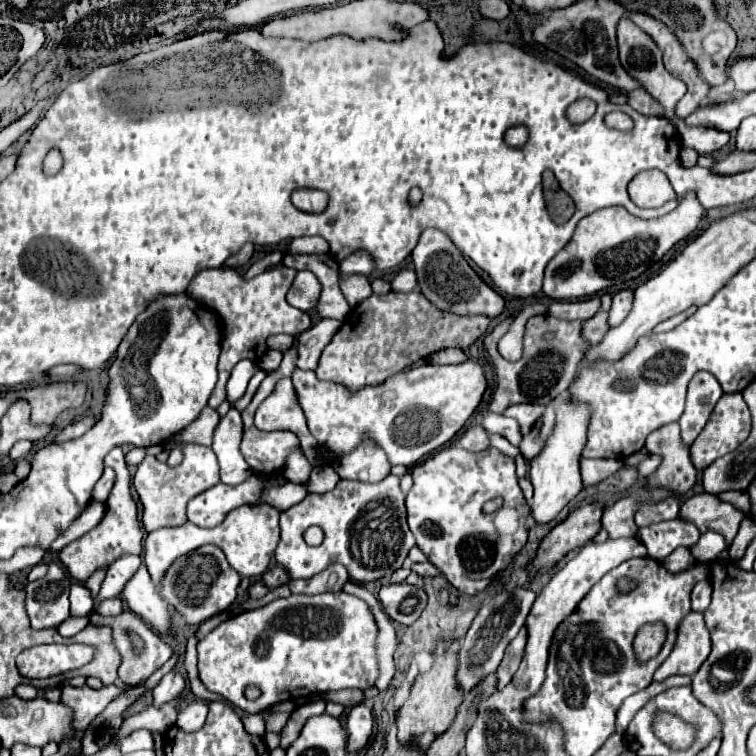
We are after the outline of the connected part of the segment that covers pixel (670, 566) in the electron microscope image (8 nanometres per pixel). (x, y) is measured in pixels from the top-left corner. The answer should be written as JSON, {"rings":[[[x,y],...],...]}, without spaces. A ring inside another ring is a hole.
{"rings":[[[678,547],[676,551],[672,551],[672,553],[662,561],[662,565],[664,565],[670,573],[682,573],[684,569],[690,569],[694,563],[696,563],[696,559],[692,557],[690,549],[686,549],[686,547]]]}

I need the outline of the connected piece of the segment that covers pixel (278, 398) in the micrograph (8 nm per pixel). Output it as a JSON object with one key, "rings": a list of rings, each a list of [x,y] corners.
{"rings":[[[282,379],[276,383],[270,397],[256,411],[256,427],[262,431],[292,431],[300,439],[304,455],[312,465],[316,465],[316,443],[312,443],[312,437],[308,435],[306,419],[296,403],[292,379]]]}

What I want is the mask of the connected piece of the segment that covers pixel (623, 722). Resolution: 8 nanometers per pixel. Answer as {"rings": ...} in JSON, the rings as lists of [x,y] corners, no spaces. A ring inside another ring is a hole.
{"rings":[[[668,677],[668,679],[660,681],[660,683],[654,681],[654,683],[650,683],[648,689],[638,691],[634,697],[628,697],[628,699],[622,703],[622,709],[618,711],[618,731],[620,731],[620,735],[626,733],[626,727],[628,727],[630,719],[638,713],[638,709],[640,709],[650,697],[658,695],[660,691],[666,691],[668,687],[674,687],[674,685],[690,685],[690,683],[692,683],[690,677]]]}

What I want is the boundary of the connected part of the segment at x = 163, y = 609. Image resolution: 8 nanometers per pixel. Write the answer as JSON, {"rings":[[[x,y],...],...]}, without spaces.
{"rings":[[[144,563],[134,573],[134,577],[126,583],[122,591],[122,599],[132,613],[142,617],[146,623],[156,627],[160,633],[170,633],[168,603],[158,595]]]}

